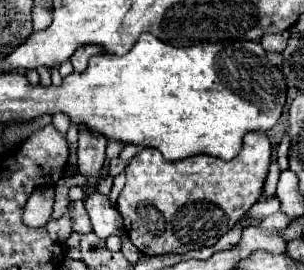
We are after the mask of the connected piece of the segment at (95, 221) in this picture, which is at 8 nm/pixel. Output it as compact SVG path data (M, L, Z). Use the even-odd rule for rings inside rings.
M92 193L92 195L86 197L84 203L86 203L86 211L90 215L90 221L92 221L92 231L100 239L122 233L122 217L110 205L108 197L104 197L100 193Z

